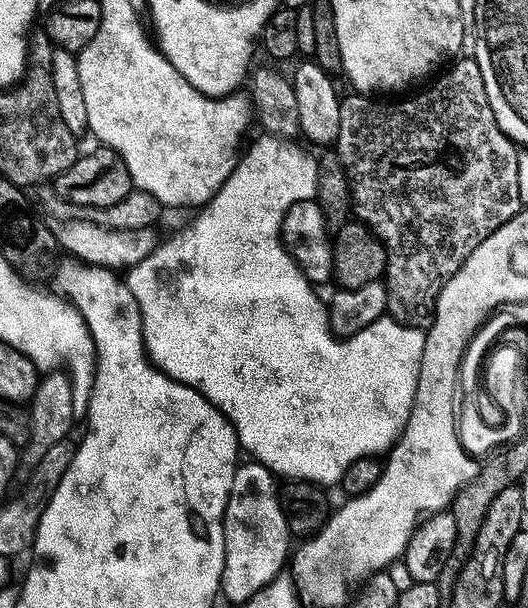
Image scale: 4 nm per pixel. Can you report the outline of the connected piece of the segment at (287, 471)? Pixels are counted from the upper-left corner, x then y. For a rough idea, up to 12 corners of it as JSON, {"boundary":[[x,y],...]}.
{"boundary":[[261,138],[128,270],[145,352],[252,460],[337,485],[425,335],[344,339],[281,239],[317,162]]}

